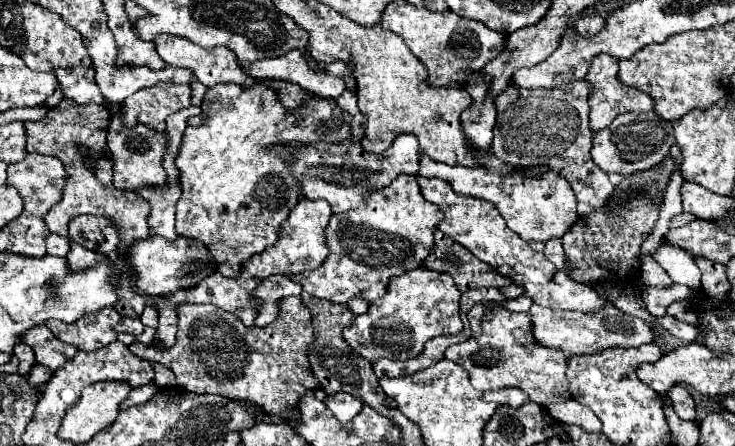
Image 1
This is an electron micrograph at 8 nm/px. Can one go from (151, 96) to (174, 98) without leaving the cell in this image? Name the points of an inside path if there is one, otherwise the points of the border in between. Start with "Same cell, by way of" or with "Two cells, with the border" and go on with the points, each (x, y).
Same cell, by way of (160, 96)

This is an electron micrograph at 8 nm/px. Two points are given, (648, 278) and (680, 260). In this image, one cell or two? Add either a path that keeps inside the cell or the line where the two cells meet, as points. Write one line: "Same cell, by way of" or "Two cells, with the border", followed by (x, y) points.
Two cells, with the border (653, 256), (665, 268), (665, 271), (667, 271), (667, 275), (671, 277), (674, 284)

